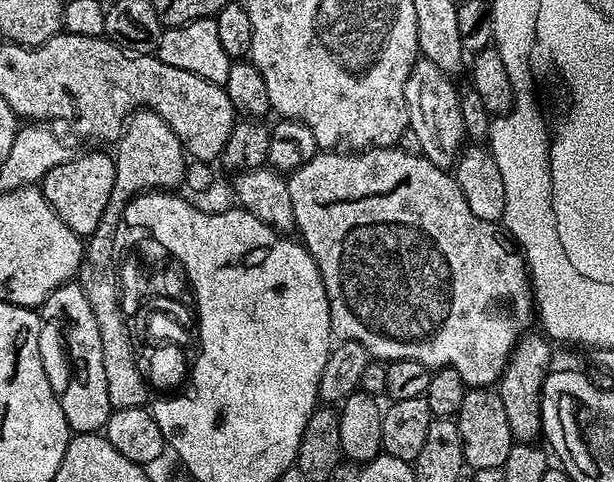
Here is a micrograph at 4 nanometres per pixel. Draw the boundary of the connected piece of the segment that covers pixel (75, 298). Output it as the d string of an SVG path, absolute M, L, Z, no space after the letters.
M72 280L63 286L58 286L43 301L41 310L44 315L47 313L49 317L59 321L59 326L63 329L63 338L67 341L67 354L71 357L71 379L68 380L67 387L59 394L59 403L65 412L65 420L75 434L98 434L106 427L113 407L109 400L109 383L105 381L105 359L101 352L101 332L97 328L96 318L93 317L93 307L89 305L89 296L85 296L78 281Z

